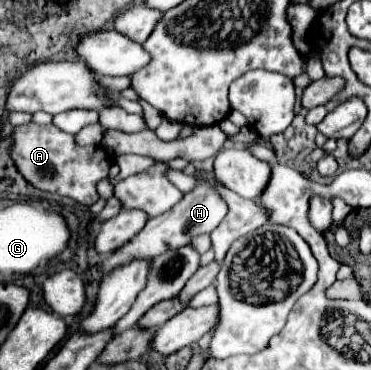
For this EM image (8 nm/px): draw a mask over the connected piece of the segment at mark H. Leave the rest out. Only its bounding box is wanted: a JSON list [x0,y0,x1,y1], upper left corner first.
[103,180,229,272]

